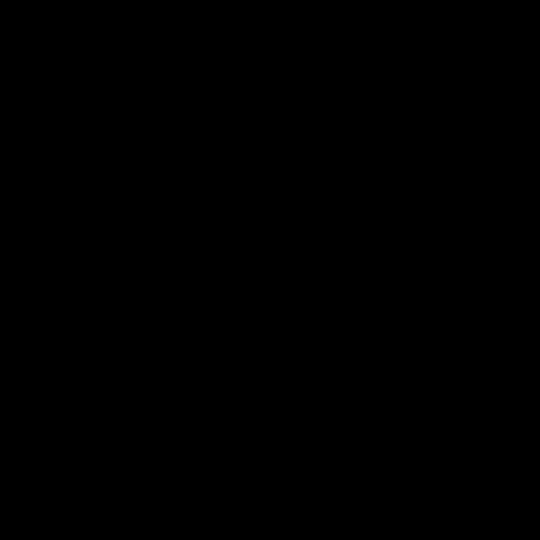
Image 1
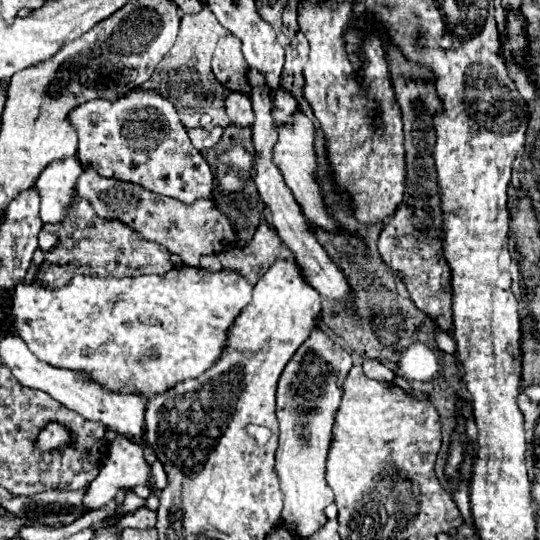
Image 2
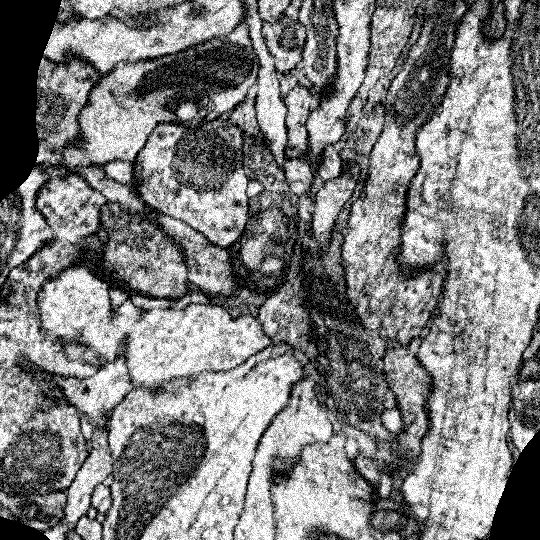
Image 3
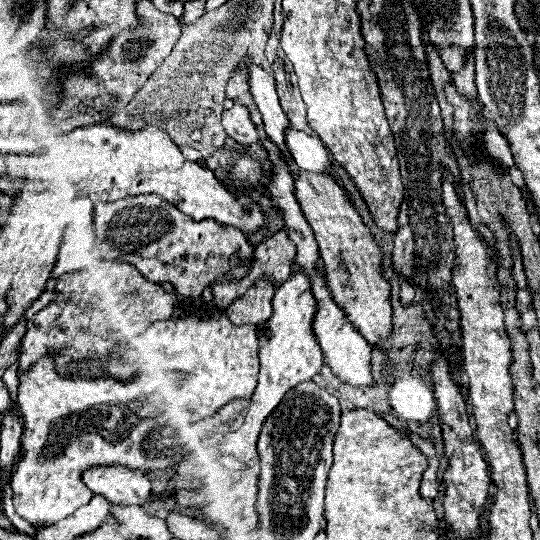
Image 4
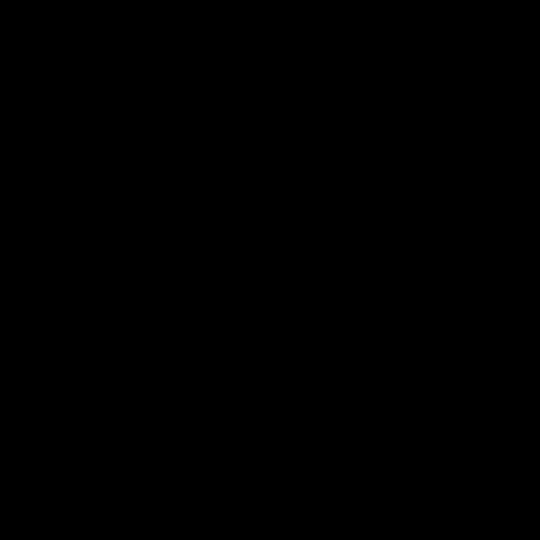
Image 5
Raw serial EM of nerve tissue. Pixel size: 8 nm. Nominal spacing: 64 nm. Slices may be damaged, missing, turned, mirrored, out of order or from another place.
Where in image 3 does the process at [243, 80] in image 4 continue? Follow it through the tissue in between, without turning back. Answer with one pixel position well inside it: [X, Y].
[300, 102]

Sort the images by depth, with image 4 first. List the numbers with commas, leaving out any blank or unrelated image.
4, 2, 3

